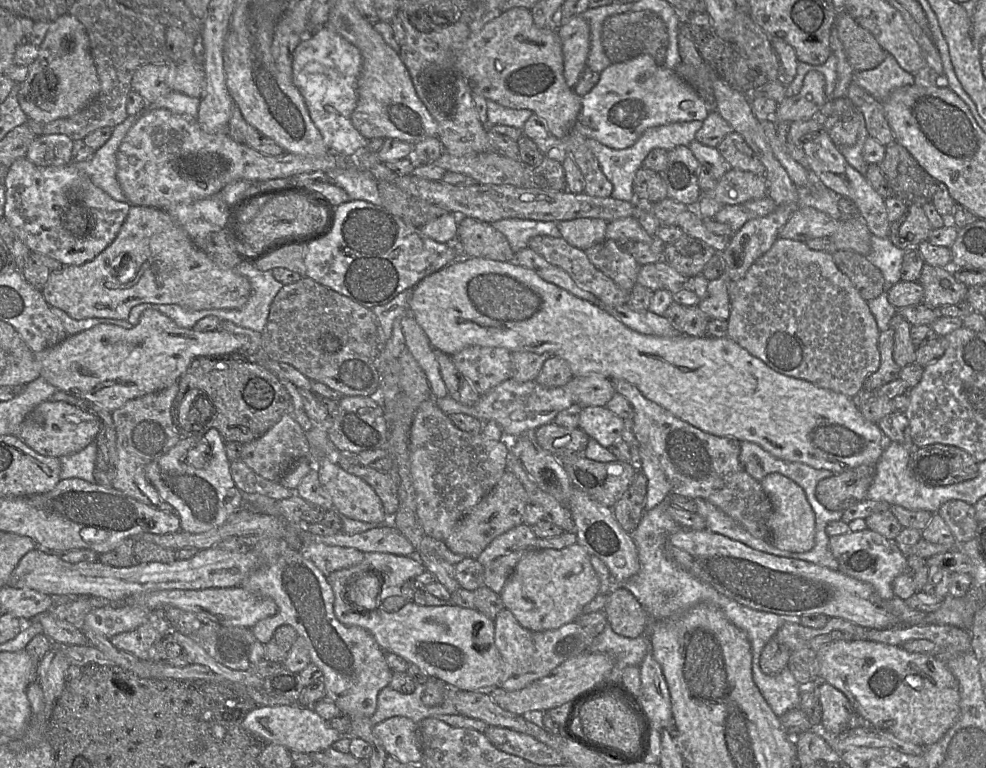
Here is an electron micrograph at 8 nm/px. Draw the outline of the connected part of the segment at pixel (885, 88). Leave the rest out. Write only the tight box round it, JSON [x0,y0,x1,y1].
[852,54,915,101]

